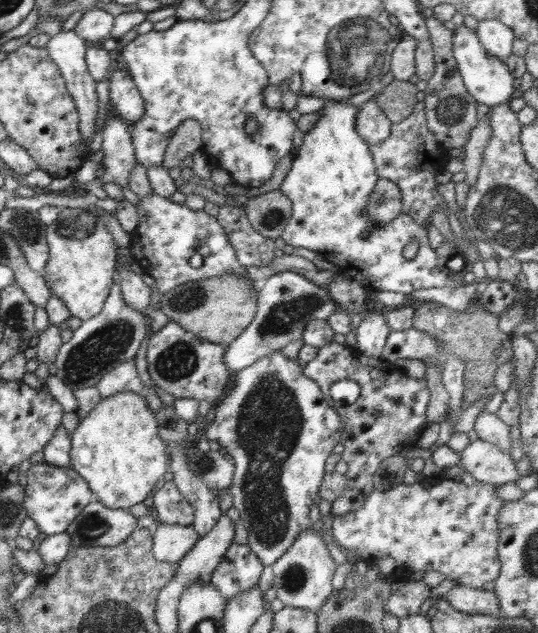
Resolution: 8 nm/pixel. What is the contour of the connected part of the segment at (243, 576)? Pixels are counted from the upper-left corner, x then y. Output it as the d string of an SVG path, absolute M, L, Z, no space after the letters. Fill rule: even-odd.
M232 541L224 557L220 559L220 565L209 573L207 579L229 601L240 592L258 584L263 569L264 565L252 553L250 546Z

